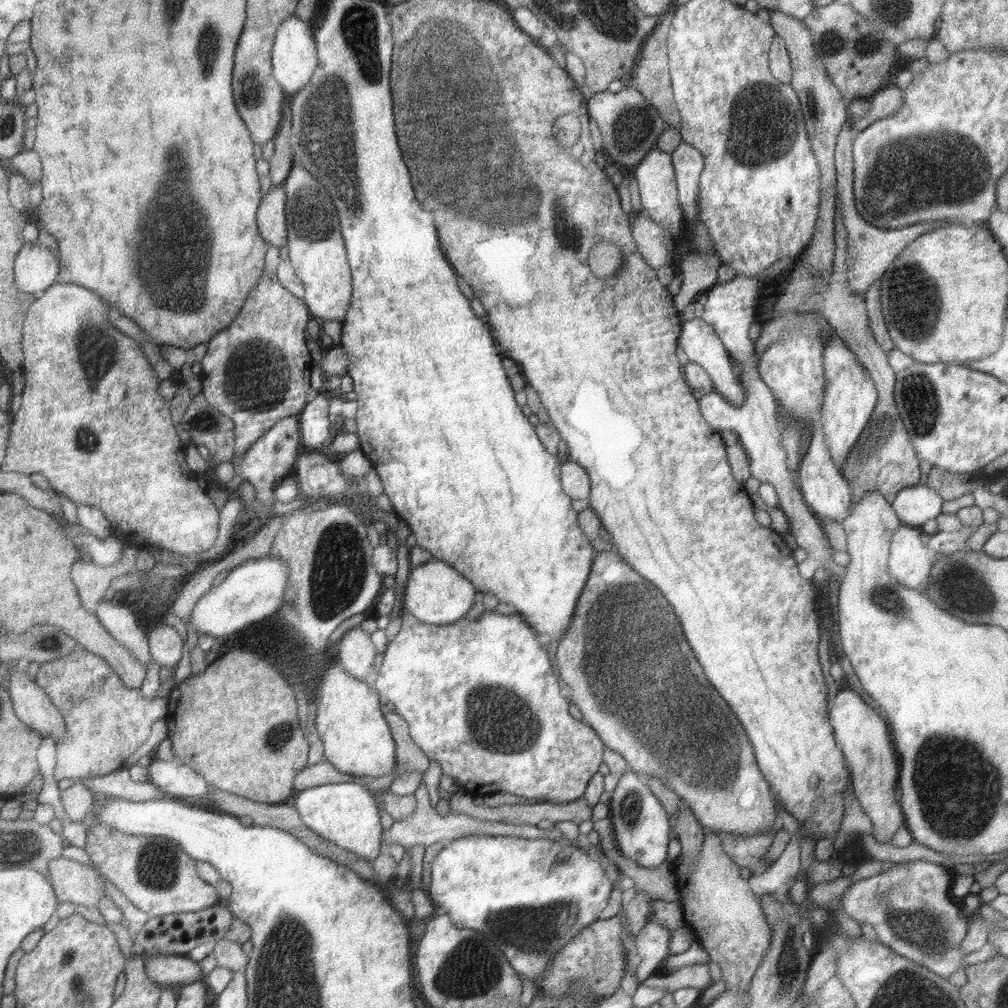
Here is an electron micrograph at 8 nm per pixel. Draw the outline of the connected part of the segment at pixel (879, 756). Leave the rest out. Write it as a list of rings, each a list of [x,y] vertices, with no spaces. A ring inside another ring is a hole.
[[[852,689],[839,690],[829,712],[837,744],[842,750],[844,761],[851,770],[852,786],[856,798],[874,825],[874,836],[880,843],[892,843],[892,835],[900,825],[905,824],[901,803],[896,799],[898,784],[898,751],[890,740],[890,726],[866,701]]]

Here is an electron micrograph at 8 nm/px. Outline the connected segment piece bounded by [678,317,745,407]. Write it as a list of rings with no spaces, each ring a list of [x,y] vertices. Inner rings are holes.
[[[702,317],[685,321],[682,324],[682,332],[678,336],[678,344],[688,355],[689,361],[696,361],[710,375],[717,393],[724,396],[732,406],[740,407],[744,404],[744,387],[742,387],[740,377],[736,377],[738,374],[734,373],[735,360],[730,356],[711,324],[702,320]]]

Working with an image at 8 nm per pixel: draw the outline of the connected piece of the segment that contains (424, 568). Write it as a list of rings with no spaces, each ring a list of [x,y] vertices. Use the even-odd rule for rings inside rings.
[[[433,559],[411,570],[405,591],[404,607],[411,610],[420,620],[430,624],[440,626],[456,624],[474,608],[478,591],[479,587],[472,582],[472,579],[466,578],[454,566]]]

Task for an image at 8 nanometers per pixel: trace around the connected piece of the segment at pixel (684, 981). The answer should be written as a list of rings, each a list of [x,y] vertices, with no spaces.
[[[694,964],[693,966],[684,966],[674,973],[655,974],[642,983],[644,986],[652,988],[665,988],[668,992],[673,993],[686,987],[697,988],[703,992],[714,982],[707,964]]]

